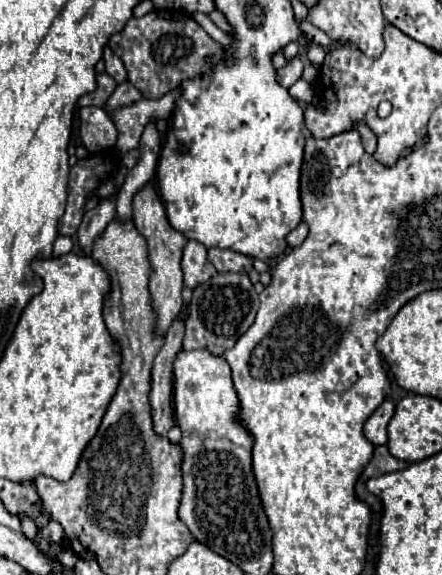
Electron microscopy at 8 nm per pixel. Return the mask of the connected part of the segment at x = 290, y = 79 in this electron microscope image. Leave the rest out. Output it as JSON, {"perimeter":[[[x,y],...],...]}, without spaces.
{"perimeter":[[[296,56],[292,58],[282,70],[278,70],[278,82],[284,86],[284,88],[290,88],[304,72],[304,62]]]}

